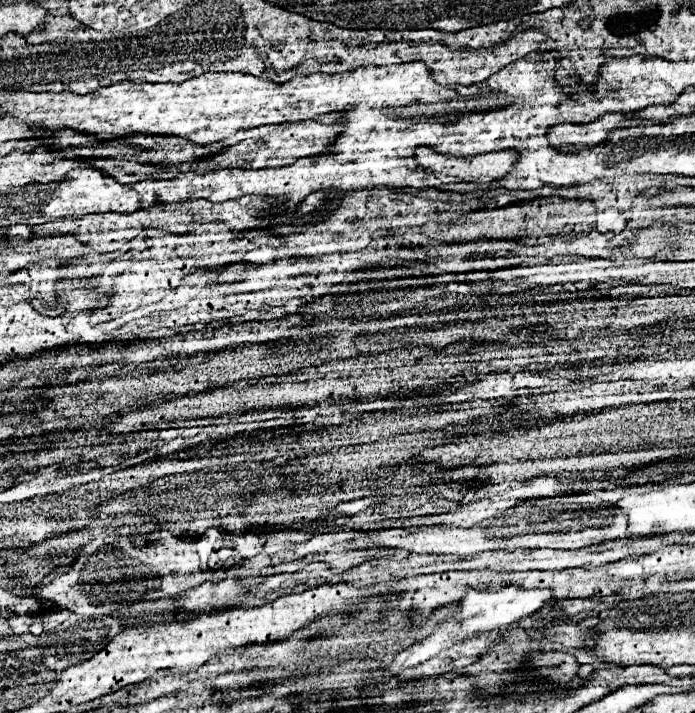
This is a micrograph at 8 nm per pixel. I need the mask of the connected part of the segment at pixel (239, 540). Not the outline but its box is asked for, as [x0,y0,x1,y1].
[232,534,266,560]

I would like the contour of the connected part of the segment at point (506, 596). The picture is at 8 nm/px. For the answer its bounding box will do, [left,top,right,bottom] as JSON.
[376,588,550,676]

